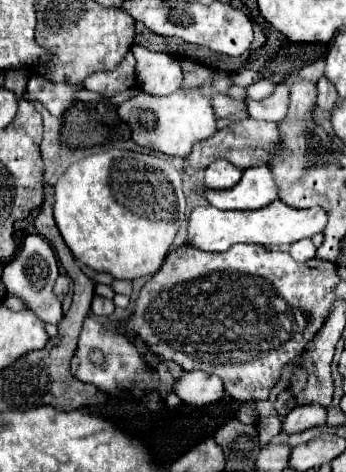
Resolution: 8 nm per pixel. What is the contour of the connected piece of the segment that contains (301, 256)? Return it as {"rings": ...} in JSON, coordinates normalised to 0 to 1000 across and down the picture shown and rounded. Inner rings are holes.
{"rings":[[[847,515],[841,519],[841,540],[858,549],[858,553],[887,553],[887,549],[905,549],[910,544],[910,519],[905,515]]]}

